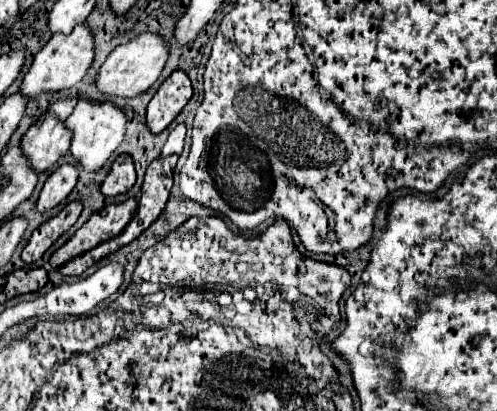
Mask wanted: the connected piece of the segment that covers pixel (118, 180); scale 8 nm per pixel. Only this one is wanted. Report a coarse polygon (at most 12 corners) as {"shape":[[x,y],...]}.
{"shape":[[122,154],[102,182],[106,196],[136,184],[134,162]]}

